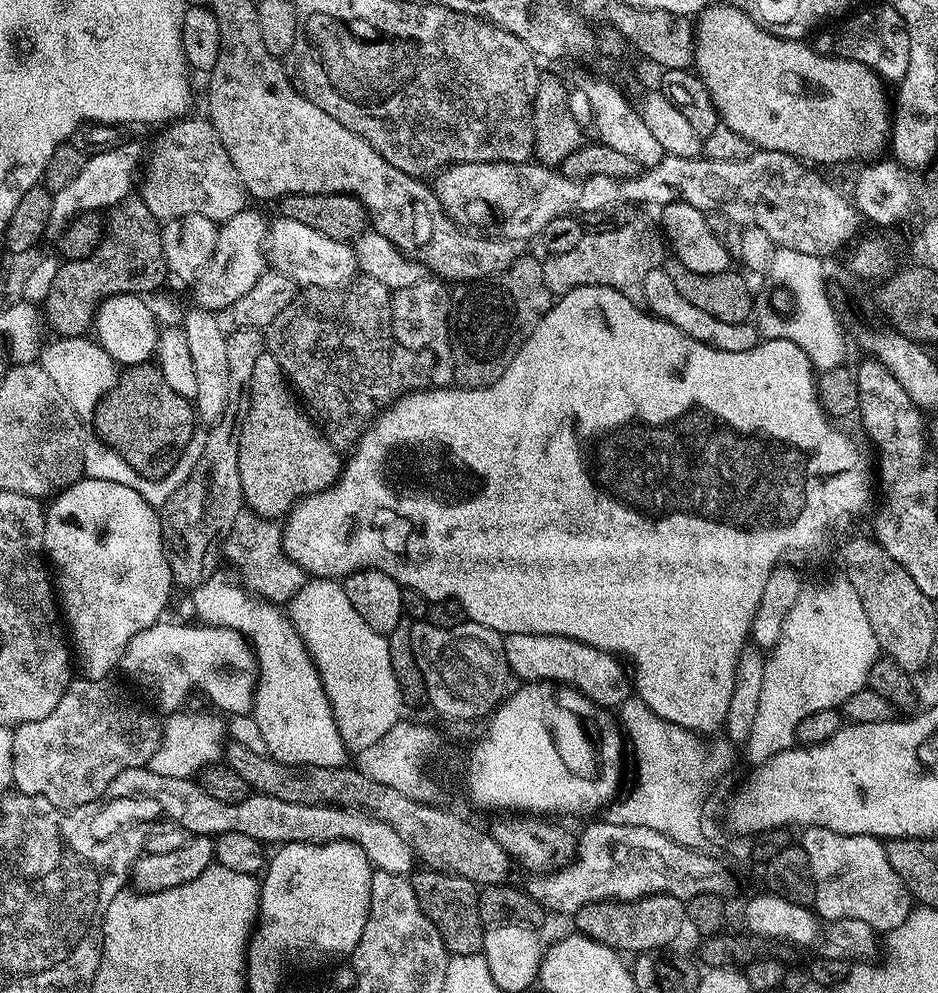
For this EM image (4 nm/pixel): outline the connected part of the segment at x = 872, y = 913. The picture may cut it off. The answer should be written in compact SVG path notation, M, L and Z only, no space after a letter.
M805 827L803 832L804 837L799 837L798 844L810 862L810 874L814 878L814 911L821 921L859 918L880 934L893 932L895 928L902 926L902 922L906 922L914 907L914 901L902 878L894 874L894 866L890 866L890 858L886 854L884 844L877 837L838 834L829 828Z

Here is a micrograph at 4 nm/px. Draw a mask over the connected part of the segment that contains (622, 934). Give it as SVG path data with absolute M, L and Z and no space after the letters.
M660 892L637 900L595 900L574 913L575 931L612 947L617 954L655 952L667 949L686 928L685 901Z

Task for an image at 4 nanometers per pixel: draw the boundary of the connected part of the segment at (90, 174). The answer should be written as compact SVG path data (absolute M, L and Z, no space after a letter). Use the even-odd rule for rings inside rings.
M131 142L120 144L106 154L87 157L77 177L68 186L63 187L62 190L58 190L53 195L47 235L52 238L59 236L66 225L75 216L82 215L83 212L112 210L123 205L120 203L127 198L128 191L131 188L133 191L134 185L137 183L138 169L141 164L140 148L136 144L131 144ZM136 167L138 167L137 172Z

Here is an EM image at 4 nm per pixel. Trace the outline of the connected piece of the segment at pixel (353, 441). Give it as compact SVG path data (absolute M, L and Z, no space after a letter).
M360 280L354 288L342 292L308 287L300 300L289 304L288 310L264 330L266 351L278 358L278 366L282 366L295 395L337 450L355 449L385 409L409 393L427 389L430 384L430 372L420 361L423 360L421 353L411 352L406 346L398 346L390 340L388 301L391 296L386 296L386 291L378 280Z

